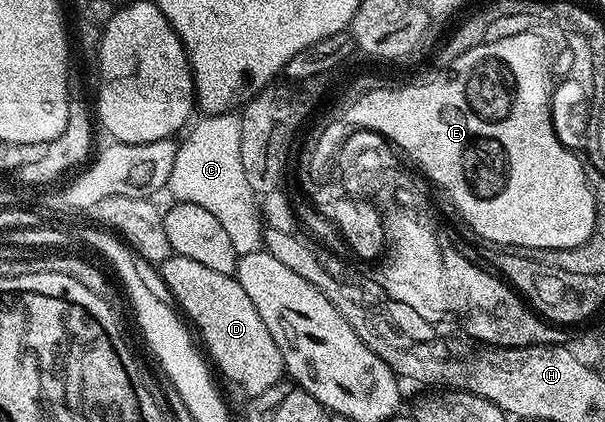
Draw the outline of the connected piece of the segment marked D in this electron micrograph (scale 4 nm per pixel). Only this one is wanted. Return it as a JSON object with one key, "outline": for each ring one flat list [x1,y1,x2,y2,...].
{"outline":[[175,254,169,255,167,261,159,264,159,271,162,281,169,286,170,293,177,298,176,306,183,312,184,318,193,327,197,326,197,331,209,350,208,358,217,371,221,370,250,397,262,395,267,389,282,382,286,374,283,353,279,345,275,345,271,329,263,325,259,309,255,309,251,297,247,297,247,289,239,285,236,277,207,269,207,265,191,261,191,257]]}

